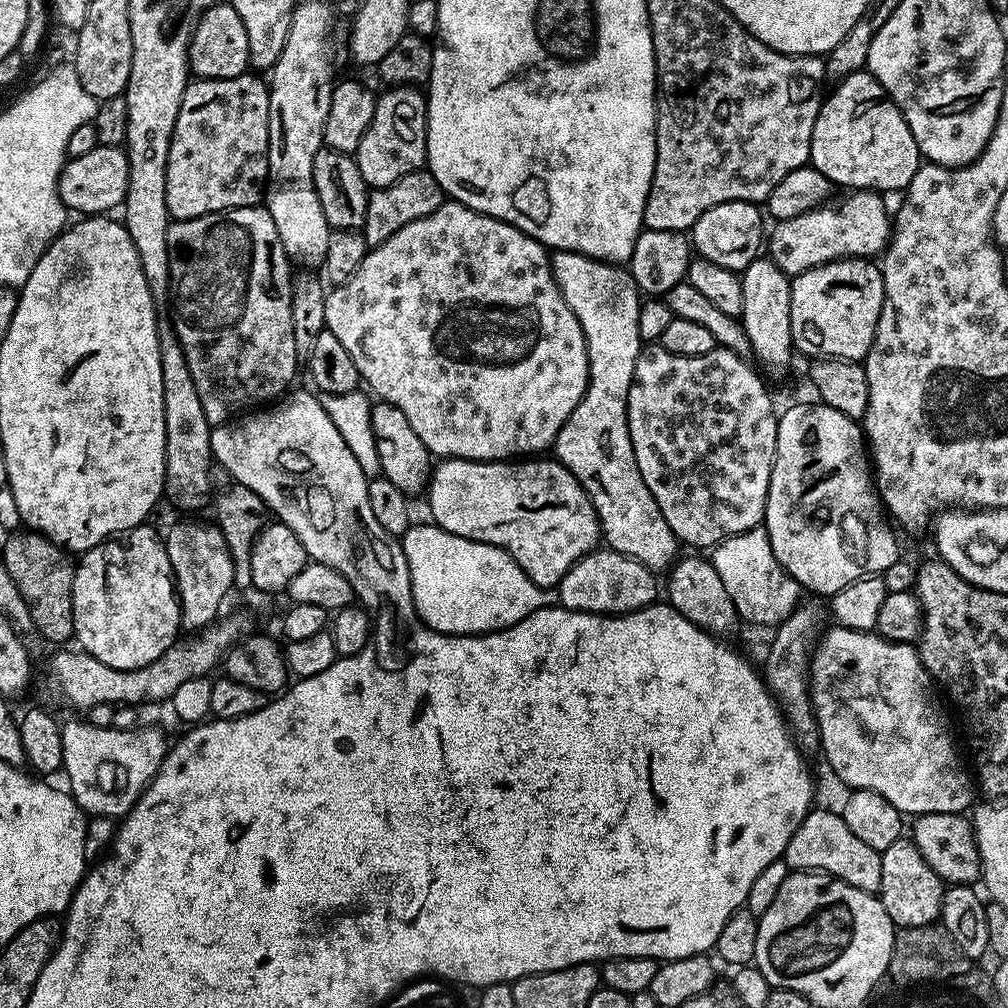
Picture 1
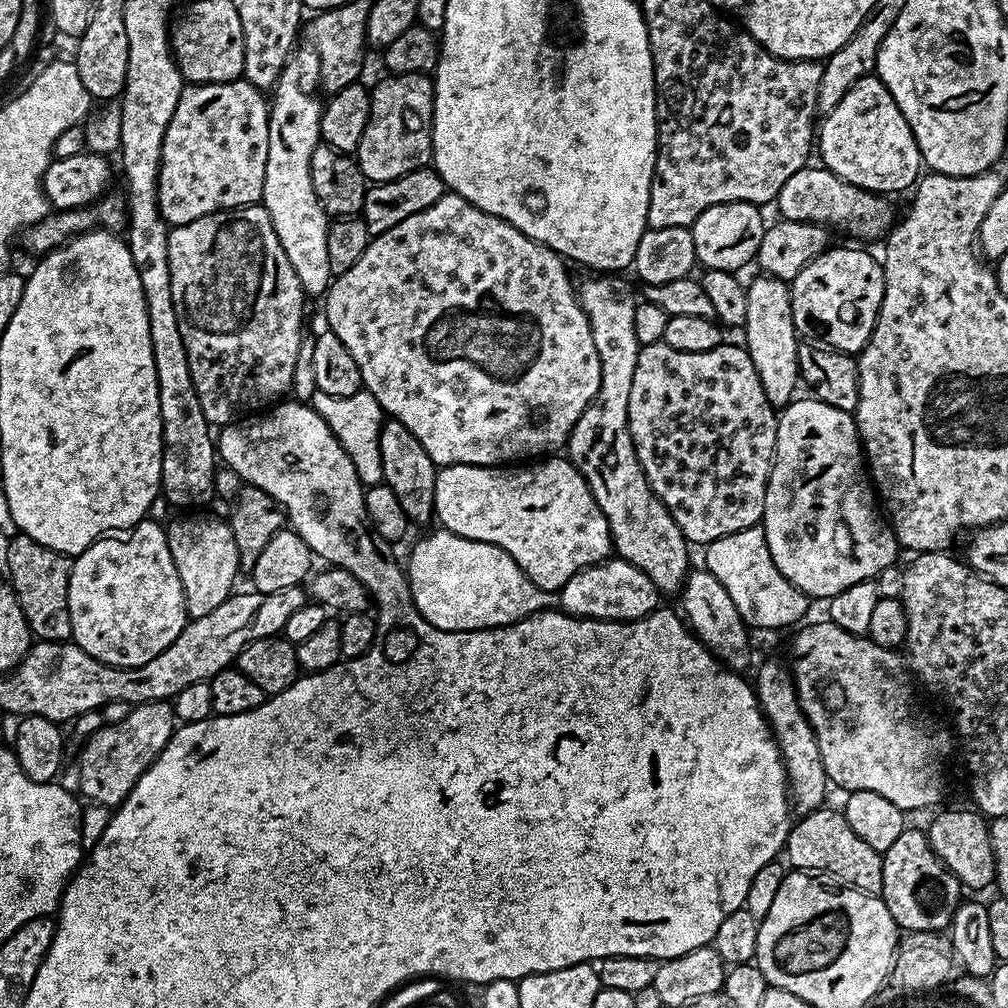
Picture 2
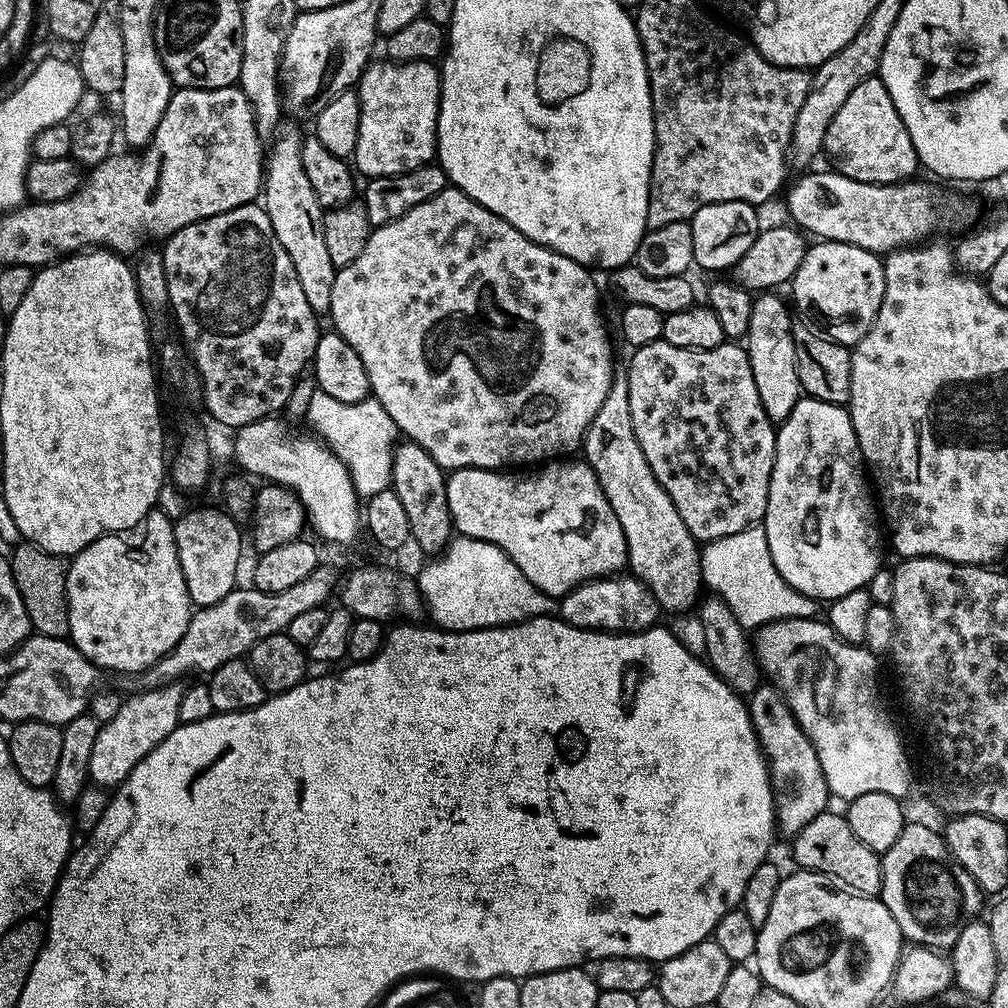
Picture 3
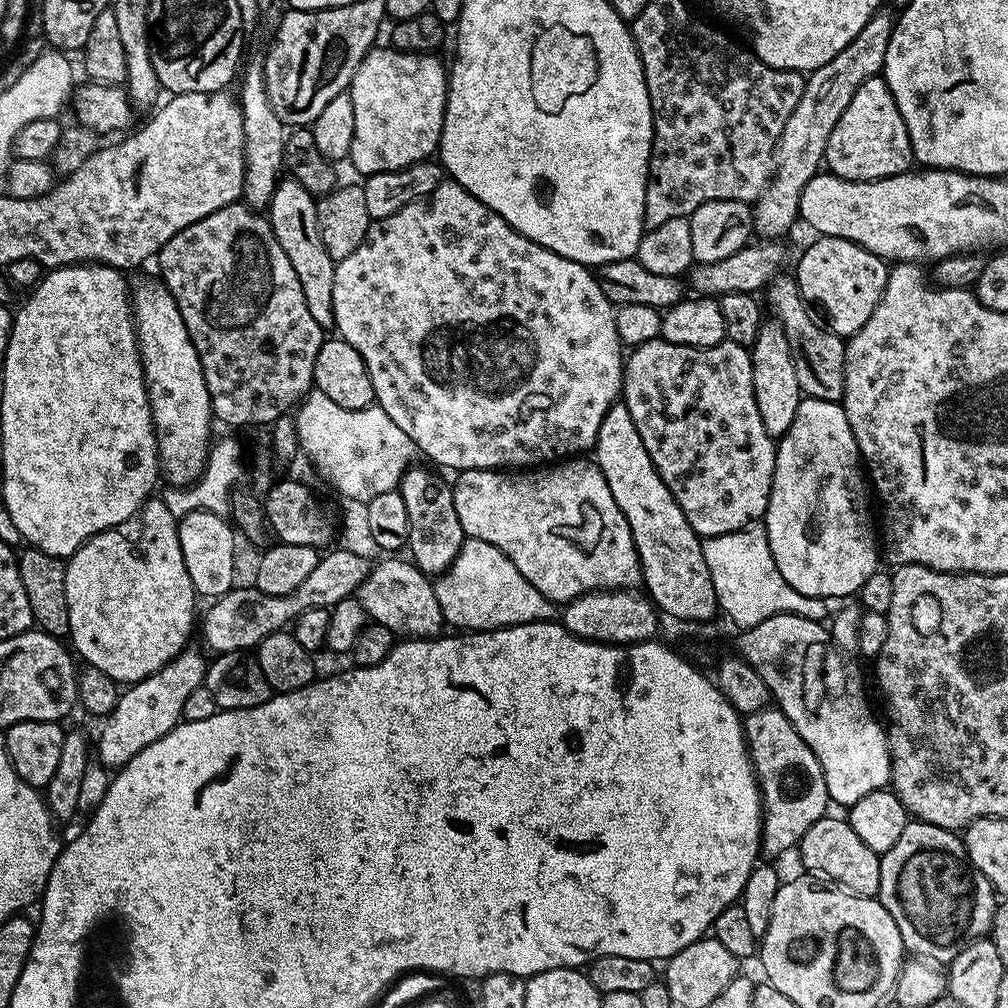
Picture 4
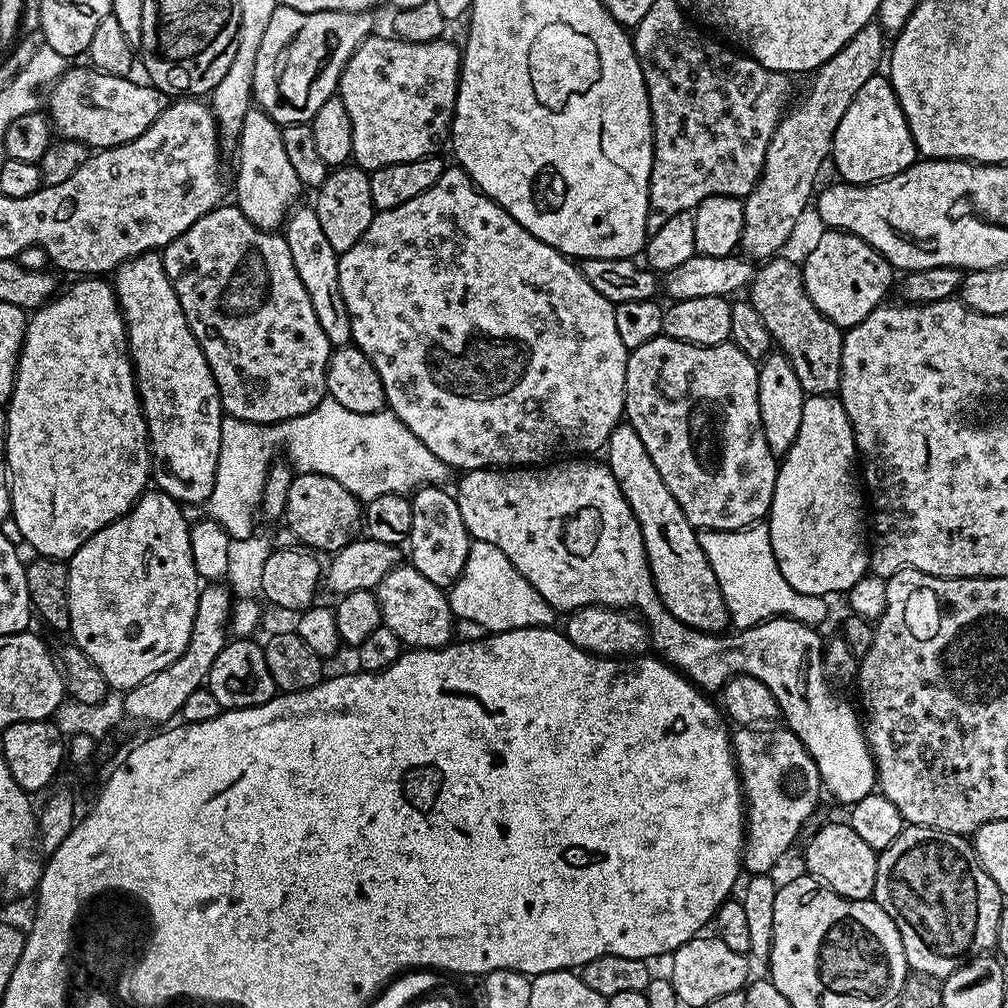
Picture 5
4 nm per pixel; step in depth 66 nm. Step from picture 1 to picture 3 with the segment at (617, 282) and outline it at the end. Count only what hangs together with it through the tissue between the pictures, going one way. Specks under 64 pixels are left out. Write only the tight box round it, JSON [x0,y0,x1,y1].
[582,375,702,613]

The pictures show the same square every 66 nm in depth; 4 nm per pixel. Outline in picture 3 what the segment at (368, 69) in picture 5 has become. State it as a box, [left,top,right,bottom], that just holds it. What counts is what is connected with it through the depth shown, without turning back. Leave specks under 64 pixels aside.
[354,58,439,178]

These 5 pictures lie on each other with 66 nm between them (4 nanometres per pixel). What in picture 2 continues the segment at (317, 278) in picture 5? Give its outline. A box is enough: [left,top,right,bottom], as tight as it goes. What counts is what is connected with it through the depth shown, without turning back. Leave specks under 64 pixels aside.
[262,62,334,297]

